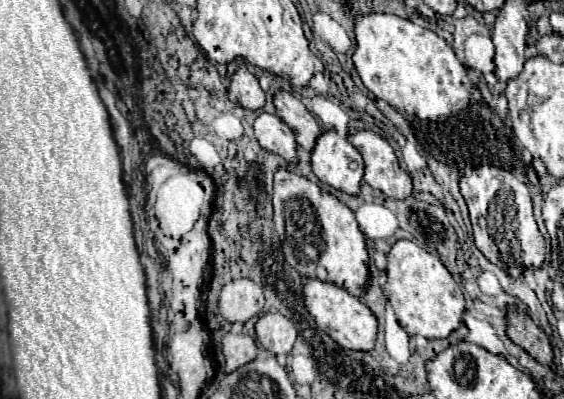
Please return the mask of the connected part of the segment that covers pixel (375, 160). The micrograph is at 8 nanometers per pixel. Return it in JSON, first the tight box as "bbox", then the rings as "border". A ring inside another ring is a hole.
{"bbox":[348,131,412,199],"border":[[[358,131],[348,141],[360,151],[366,171],[364,181],[372,189],[382,191],[392,199],[408,199],[412,195],[412,177],[400,167],[394,149],[374,131]]]}

